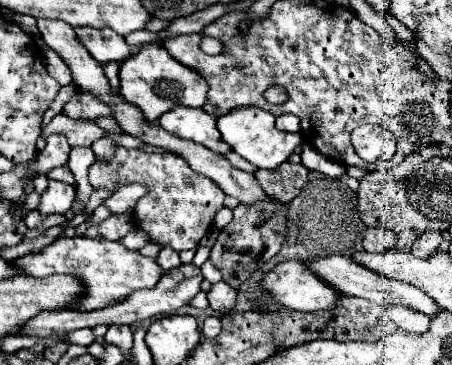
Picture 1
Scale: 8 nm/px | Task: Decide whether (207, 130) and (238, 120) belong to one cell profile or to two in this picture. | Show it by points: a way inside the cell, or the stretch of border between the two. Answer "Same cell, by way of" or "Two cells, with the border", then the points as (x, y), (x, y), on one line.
Two cells, with the border (216, 118), (216, 124), (218, 130), (221, 132), (223, 141), (226, 144), (228, 144), (228, 146), (231, 146), (232, 150)

